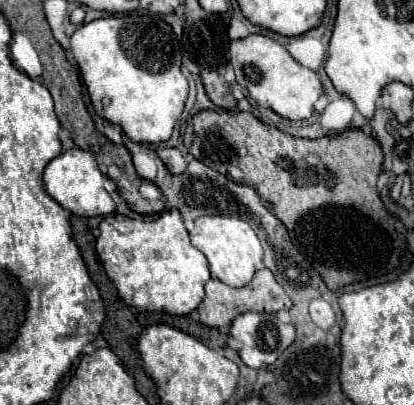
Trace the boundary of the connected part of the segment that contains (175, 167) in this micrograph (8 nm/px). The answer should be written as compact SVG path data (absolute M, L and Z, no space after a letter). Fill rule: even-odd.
M162 147L162 149L158 149L158 157L162 159L162 163L166 165L166 169L168 169L172 175L180 175L180 173L186 171L184 155L182 155L178 149Z

